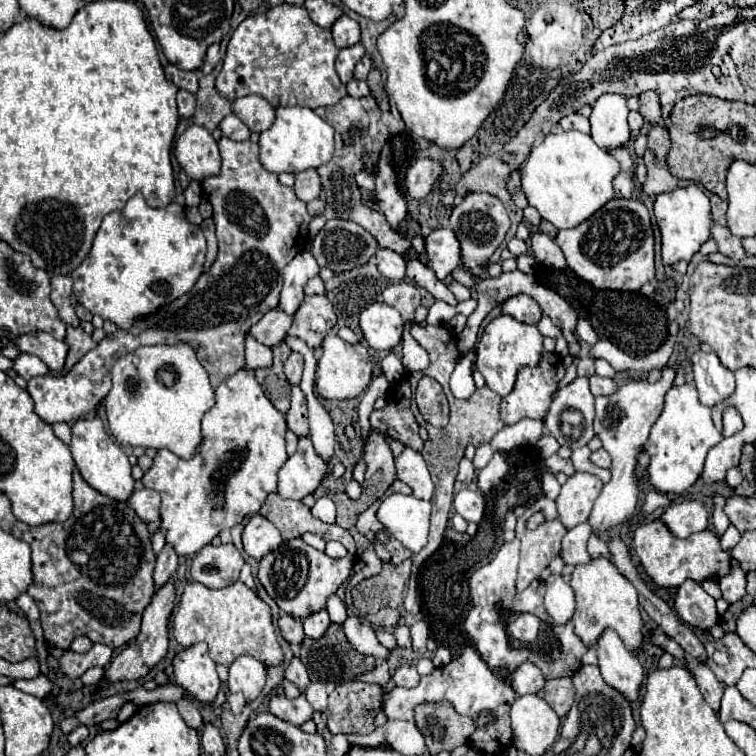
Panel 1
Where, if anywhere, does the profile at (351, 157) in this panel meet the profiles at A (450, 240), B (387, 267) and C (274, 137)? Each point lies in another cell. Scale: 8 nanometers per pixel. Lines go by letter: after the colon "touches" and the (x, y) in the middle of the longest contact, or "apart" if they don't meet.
A: touches (427, 257)
B: touches (392, 250)
C: touches (324, 120)

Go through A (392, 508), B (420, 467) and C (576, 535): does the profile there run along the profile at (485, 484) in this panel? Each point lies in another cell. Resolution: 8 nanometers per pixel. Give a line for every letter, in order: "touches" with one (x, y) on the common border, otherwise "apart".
A: apart
B: apart
C: apart

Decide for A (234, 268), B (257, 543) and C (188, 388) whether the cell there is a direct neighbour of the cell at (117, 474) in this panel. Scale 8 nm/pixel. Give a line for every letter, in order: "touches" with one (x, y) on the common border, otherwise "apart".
A: touches (77, 419)
B: apart
C: touches (112, 435)

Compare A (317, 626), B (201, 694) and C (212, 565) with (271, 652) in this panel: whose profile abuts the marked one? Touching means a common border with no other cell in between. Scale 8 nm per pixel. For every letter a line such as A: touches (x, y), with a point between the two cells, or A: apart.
A: apart
B: touches (207, 650)
C: touches (212, 588)

